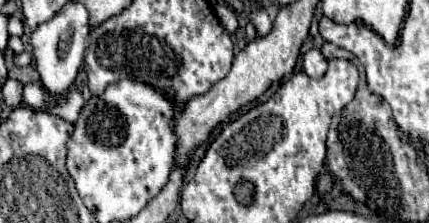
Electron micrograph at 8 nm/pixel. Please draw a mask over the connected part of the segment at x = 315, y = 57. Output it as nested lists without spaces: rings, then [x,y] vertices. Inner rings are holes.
[[[311,49],[303,55],[303,71],[309,77],[323,77],[327,71],[327,59],[319,53],[319,49]]]

